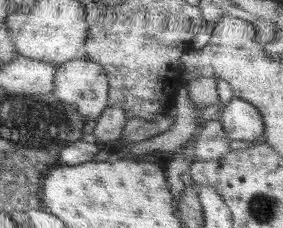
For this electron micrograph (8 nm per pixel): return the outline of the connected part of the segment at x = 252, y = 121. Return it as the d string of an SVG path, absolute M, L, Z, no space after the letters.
M233 97L217 115L230 140L254 142L264 137L264 122L259 110L246 100Z

